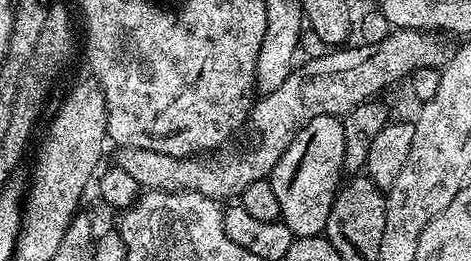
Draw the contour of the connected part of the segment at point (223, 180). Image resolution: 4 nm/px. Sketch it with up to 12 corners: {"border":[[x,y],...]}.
{"border":[[392,29],[331,48],[252,103],[255,150],[169,156],[120,147],[145,190],[237,198],[293,136],[339,118],[417,68],[442,37]]}

